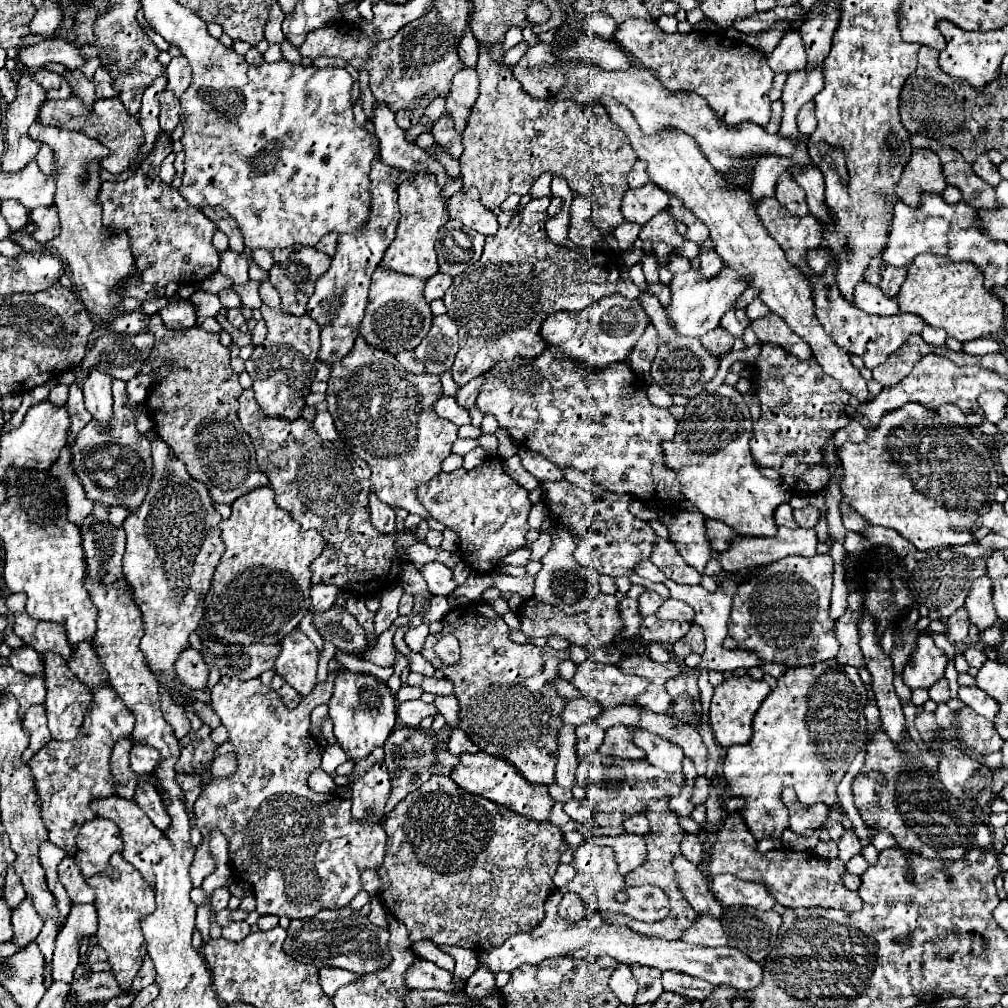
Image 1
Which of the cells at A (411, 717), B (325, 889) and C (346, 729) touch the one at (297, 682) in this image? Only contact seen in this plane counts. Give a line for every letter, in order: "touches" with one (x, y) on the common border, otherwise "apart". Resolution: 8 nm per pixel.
A: apart
B: touches (311, 691)
C: apart

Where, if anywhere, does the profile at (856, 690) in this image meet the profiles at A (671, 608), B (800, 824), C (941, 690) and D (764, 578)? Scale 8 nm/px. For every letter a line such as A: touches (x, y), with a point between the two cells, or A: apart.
A: apart
B: touches (798, 801)
C: apart
D: touches (812, 664)

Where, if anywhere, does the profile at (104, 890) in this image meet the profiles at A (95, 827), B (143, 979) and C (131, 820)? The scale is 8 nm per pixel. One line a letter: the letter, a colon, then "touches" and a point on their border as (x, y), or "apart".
A: touches (110, 867)
B: touches (137, 973)
C: touches (137, 870)

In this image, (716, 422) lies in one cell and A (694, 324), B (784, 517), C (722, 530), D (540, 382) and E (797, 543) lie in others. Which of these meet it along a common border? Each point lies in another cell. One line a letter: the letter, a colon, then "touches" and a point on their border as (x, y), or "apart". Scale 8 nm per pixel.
A: apart
B: touches (775, 511)
C: touches (723, 522)
D: touches (670, 468)
E: touches (758, 536)

